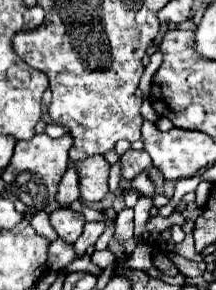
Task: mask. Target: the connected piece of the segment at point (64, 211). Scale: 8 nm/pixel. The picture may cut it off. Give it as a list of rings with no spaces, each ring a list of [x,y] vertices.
[[[59,208],[51,212],[51,226],[69,244],[73,244],[85,226],[85,216],[71,208]]]

